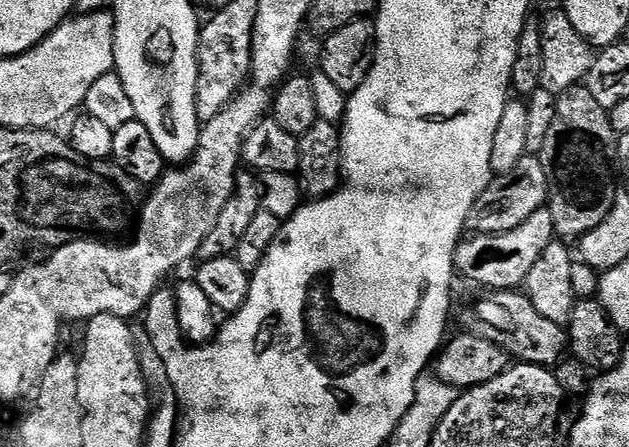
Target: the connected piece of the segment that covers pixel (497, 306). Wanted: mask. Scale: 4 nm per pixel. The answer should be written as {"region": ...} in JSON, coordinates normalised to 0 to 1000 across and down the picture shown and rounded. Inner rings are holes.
{"region":[[[790,647],[769,658],[771,664],[757,682],[758,714],[766,725],[777,727],[784,736],[781,743],[806,765],[816,783],[820,779],[833,796],[828,801],[835,810],[866,821],[882,819],[882,808],[900,790],[906,772],[898,729],[881,723],[881,714],[868,714],[868,705],[862,705],[862,696],[855,696],[849,678],[843,678],[838,653]]]}

